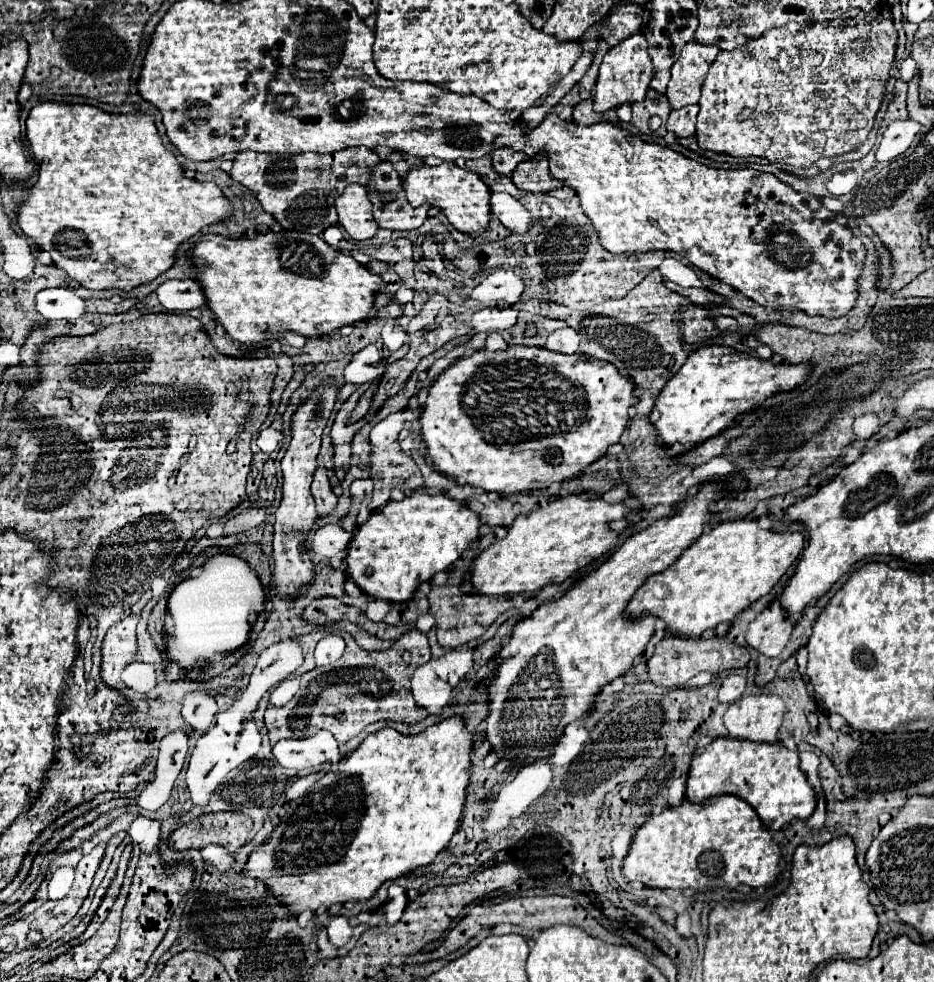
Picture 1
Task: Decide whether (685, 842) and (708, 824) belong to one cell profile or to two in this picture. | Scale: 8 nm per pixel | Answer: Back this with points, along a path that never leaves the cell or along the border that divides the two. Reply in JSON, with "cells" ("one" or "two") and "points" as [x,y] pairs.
{"cells":"one","points":[[688,835]]}

